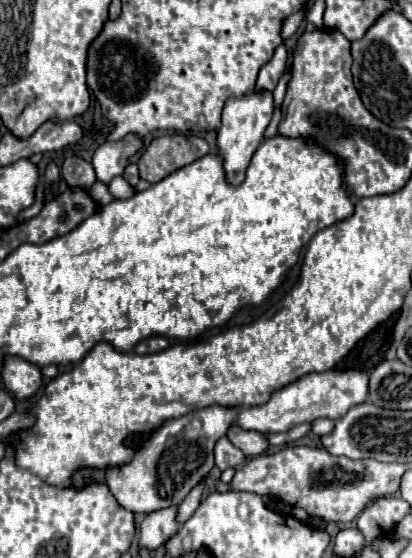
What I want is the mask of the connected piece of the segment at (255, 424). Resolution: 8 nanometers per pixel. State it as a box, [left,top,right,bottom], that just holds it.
[237,370,369,434]

